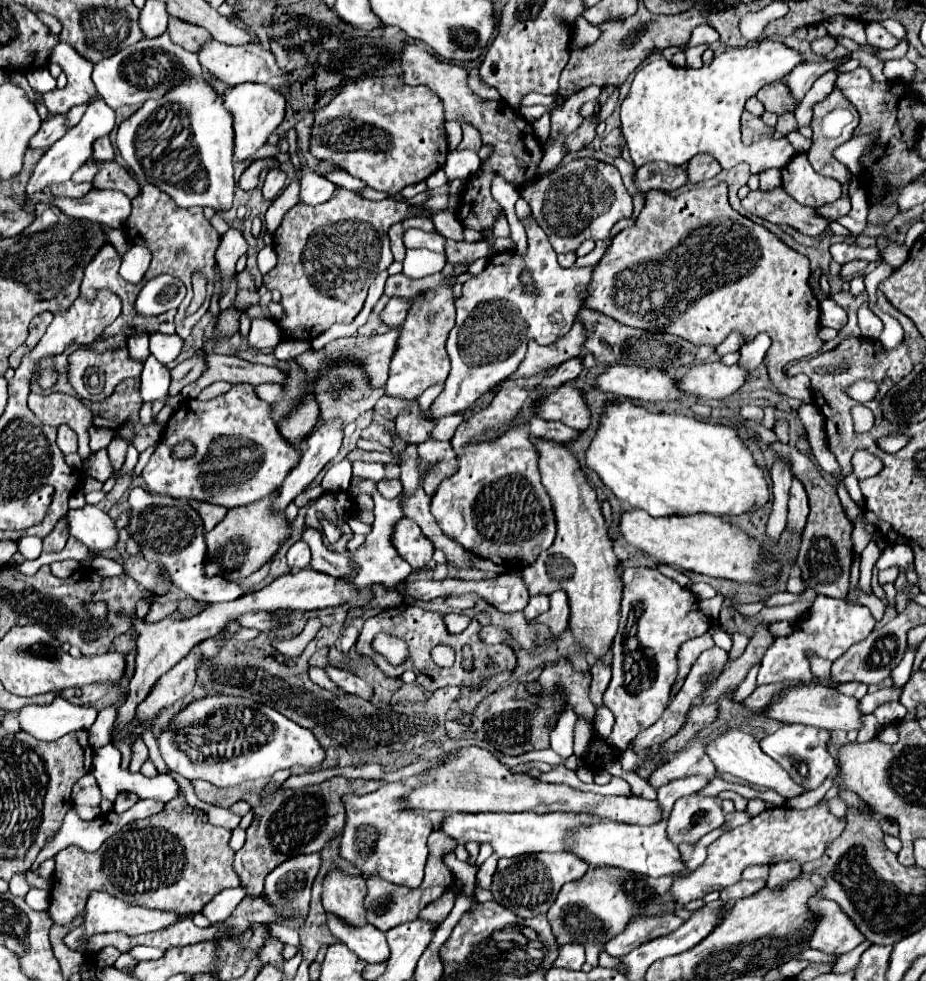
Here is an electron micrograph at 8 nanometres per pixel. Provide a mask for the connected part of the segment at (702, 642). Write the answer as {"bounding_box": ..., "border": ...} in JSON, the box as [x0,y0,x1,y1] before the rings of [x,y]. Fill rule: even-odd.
{"bounding_box":[673,631,713,691],"border":[[[707,631],[705,635],[701,635],[701,637],[691,639],[691,641],[687,641],[687,643],[681,645],[681,651],[679,651],[679,675],[677,675],[677,681],[675,681],[675,685],[673,685],[673,691],[677,691],[677,689],[683,685],[683,681],[685,681],[685,677],[687,677],[691,665],[697,661],[697,657],[699,657],[707,647],[713,647],[713,637],[711,637],[709,631]]]}

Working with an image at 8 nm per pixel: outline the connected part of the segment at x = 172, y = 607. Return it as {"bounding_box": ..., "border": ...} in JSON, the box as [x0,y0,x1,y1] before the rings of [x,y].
{"bounding_box":[145,595,179,623],"border":[[[161,595],[161,597],[151,605],[151,611],[147,613],[145,623],[163,621],[163,619],[169,617],[173,611],[177,611],[177,603],[179,603],[179,597],[177,597],[177,595]]]}

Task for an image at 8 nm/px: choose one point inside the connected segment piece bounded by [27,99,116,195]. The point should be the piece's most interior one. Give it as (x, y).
(64, 158)

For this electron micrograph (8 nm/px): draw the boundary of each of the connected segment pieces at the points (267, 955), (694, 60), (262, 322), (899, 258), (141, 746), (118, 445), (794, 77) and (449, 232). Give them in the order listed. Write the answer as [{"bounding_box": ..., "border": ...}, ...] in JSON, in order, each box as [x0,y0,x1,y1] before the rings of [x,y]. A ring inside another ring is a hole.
[{"bounding_box":[259,941,283,963],"border":[[[267,941],[267,945],[263,947],[263,953],[259,953],[259,961],[263,963],[283,963],[283,957],[281,957],[281,949],[283,949],[283,943],[279,941]]]},{"bounding_box":[685,45,707,67],"border":[[[697,45],[697,47],[689,47],[685,51],[687,55],[687,67],[701,67],[701,55],[707,49],[707,45]]]},{"bounding_box":[247,318,281,350],"border":[[[255,318],[251,321],[247,339],[251,348],[262,350],[275,348],[281,337],[280,329],[271,320]]]},{"bounding_box":[881,241,907,269],"border":[[[889,241],[887,247],[881,249],[881,259],[883,259],[885,263],[889,263],[893,269],[897,269],[897,267],[901,267],[901,265],[905,263],[905,259],[907,259],[907,249],[905,249],[903,245],[899,247],[895,241]]]},{"bounding_box":[129,739,149,773],"border":[[[137,739],[131,749],[133,749],[133,759],[131,759],[131,765],[129,765],[129,767],[131,767],[133,773],[137,773],[139,767],[147,761],[147,753],[149,753],[149,751],[147,751],[147,747],[145,747],[145,743],[143,743],[141,739]]]},{"bounding_box":[107,439,127,471],"border":[[[113,439],[113,441],[109,443],[107,451],[109,451],[109,457],[111,457],[113,467],[119,471],[119,469],[123,467],[123,463],[125,463],[125,455],[127,455],[127,443],[125,443],[123,439]]]},{"bounding_box":[785,57,849,99],"border":[[[843,57],[843,59],[833,59],[833,61],[801,61],[799,65],[795,65],[795,69],[785,77],[785,83],[789,85],[791,93],[795,99],[803,99],[805,93],[811,89],[811,85],[827,71],[843,65],[849,57]]]},{"bounding_box":[433,211,463,241],"border":[[[451,211],[435,213],[433,223],[443,237],[449,237],[453,241],[463,241],[463,225],[459,225],[459,219]]]}]

